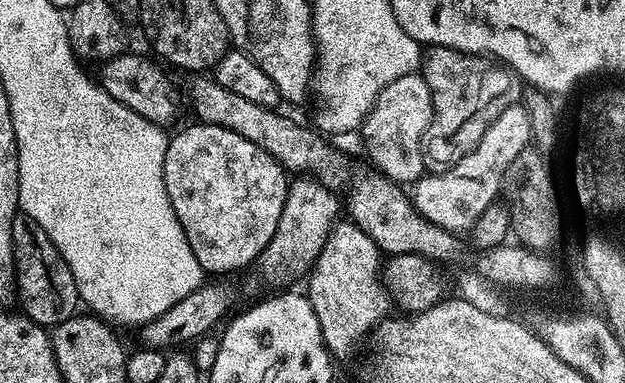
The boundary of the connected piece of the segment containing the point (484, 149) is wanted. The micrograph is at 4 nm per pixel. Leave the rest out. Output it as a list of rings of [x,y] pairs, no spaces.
[[[521,104],[513,105],[500,114],[486,130],[473,152],[459,162],[442,169],[442,174],[426,173],[418,182],[412,183],[413,207],[428,222],[454,232],[468,231],[479,220],[488,206],[498,201],[503,190],[504,172],[511,161],[527,148],[532,141],[532,126],[528,112]]]

